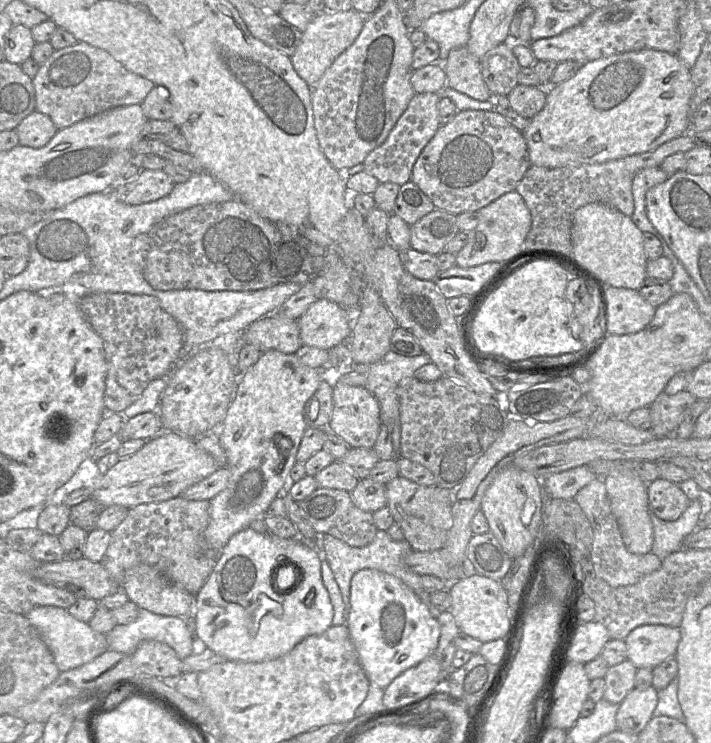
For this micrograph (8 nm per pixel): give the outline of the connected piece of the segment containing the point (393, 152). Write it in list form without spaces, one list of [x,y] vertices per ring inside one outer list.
[[[416,93],[386,140],[367,155],[363,162],[364,170],[374,176],[379,183],[392,182],[401,186],[410,181],[416,160],[441,126],[439,100],[439,93]]]

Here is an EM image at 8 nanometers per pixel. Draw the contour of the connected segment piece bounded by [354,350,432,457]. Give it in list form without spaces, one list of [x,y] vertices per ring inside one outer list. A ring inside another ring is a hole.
[[[388,351],[382,359],[371,364],[354,364],[354,371],[366,374],[365,388],[377,399],[380,407],[380,420],[386,426],[392,437],[395,457],[401,457],[401,424],[399,416],[398,387],[404,379],[414,377],[415,372],[423,365],[431,363],[431,359],[425,353],[418,356],[405,357]]]

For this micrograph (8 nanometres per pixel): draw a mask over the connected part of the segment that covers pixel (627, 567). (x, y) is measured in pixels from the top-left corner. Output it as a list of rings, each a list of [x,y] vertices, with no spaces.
[[[596,478],[578,491],[574,500],[580,505],[593,529],[593,543],[590,551],[590,562],[595,574],[610,586],[617,588],[633,585],[644,576],[659,569],[662,560],[652,552],[633,554],[624,545],[619,524],[610,508],[606,485],[601,478]]]

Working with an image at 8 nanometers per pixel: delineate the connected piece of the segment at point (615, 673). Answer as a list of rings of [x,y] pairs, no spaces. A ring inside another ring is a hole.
[[[628,659],[609,667],[605,680],[603,698],[611,703],[620,704],[635,687],[637,668]]]

